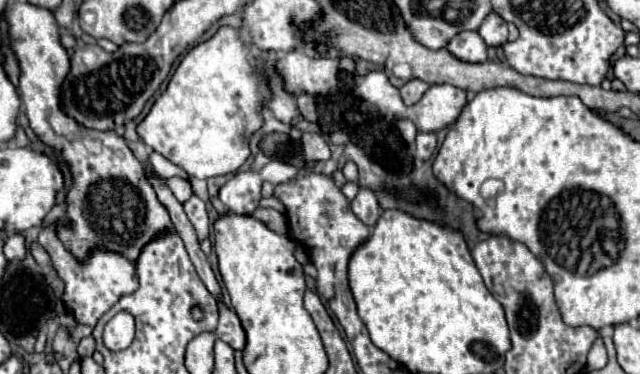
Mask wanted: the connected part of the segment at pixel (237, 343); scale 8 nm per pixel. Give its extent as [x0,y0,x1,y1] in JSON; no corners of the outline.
[215,301,245,351]

